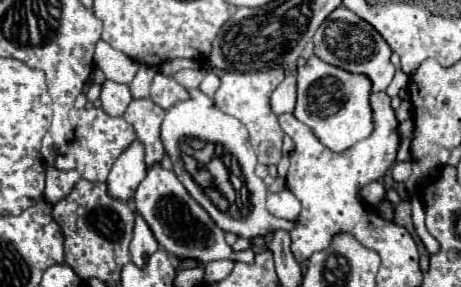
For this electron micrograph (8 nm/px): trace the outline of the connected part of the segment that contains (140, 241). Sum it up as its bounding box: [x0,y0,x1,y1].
[130,213,158,267]

